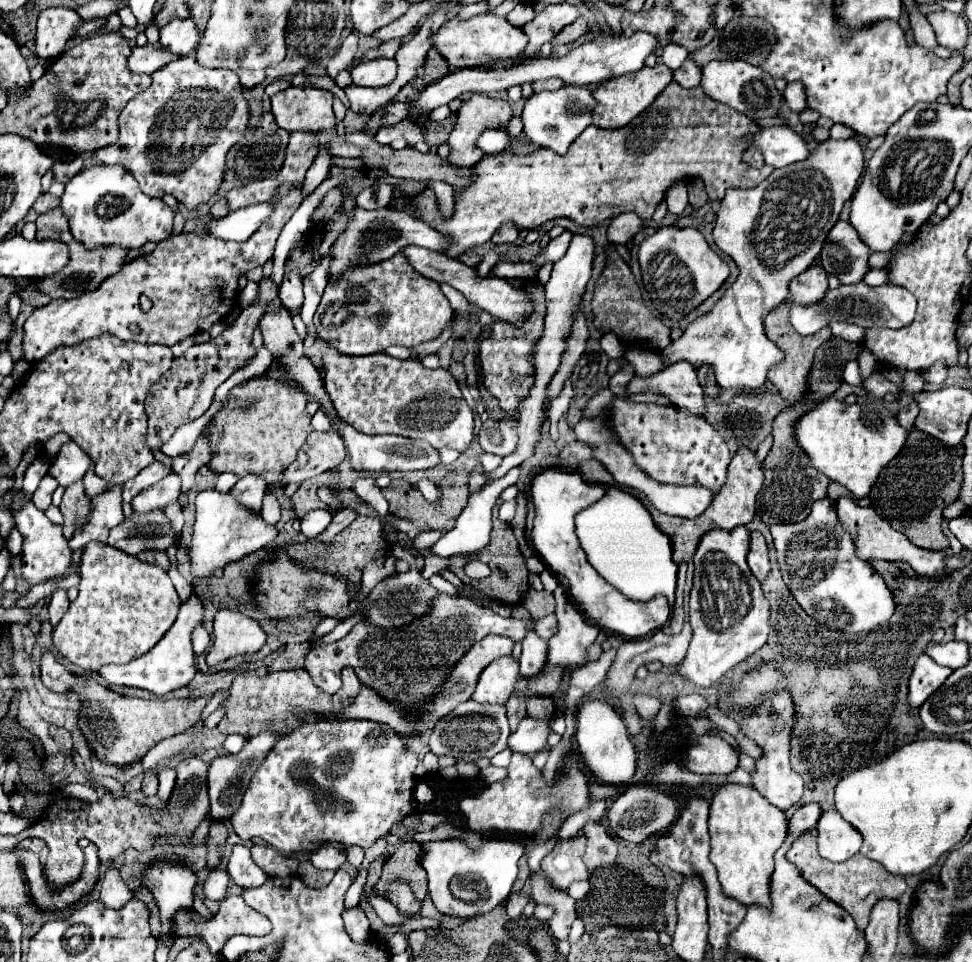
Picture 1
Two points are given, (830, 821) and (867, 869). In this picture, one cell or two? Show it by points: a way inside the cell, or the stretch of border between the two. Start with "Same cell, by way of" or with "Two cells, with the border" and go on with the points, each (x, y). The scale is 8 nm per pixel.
Two cells, with the border (816, 828), (818, 851), (823, 858), (831, 862), (841, 863), (860, 853)

